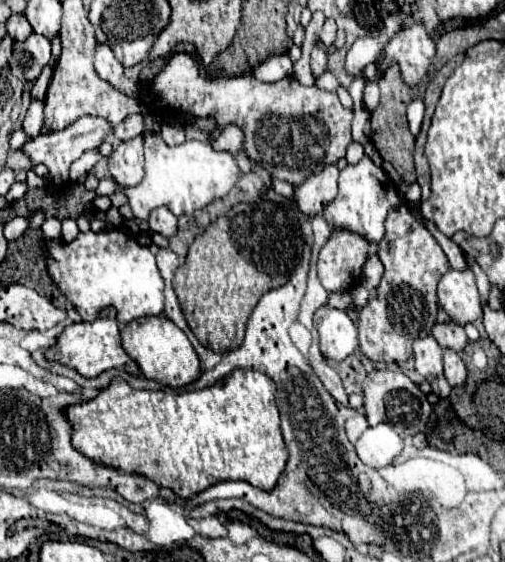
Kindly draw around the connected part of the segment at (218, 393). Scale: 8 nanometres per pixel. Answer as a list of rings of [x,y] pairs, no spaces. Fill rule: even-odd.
[[[235,369],[213,387],[183,393],[137,391],[121,377],[113,377],[97,397],[65,407],[63,415],[73,427],[73,447],[85,457],[113,469],[145,475],[153,483],[173,489],[179,497],[191,499],[201,493],[201,489],[229,479],[249,481],[265,491],[273,489],[287,461],[287,449],[279,429],[279,411],[273,397],[273,381],[265,373],[255,373],[253,369]]]

